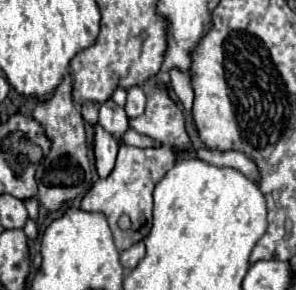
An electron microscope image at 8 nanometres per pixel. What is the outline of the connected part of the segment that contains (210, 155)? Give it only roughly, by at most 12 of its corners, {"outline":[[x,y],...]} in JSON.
{"outline":[[193,150],[213,166],[239,170],[247,178],[259,180],[257,166],[241,152]]}

